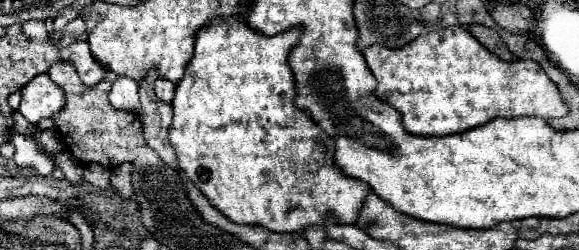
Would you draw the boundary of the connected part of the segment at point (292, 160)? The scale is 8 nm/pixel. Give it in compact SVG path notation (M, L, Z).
M221 18L211 22L209 26L205 26L203 30L199 30L197 40L195 40L195 54L189 62L189 66L185 68L185 76L181 78L181 82L177 84L175 90L175 98L173 98L173 124L169 128L169 142L177 152L177 164L179 168L185 172L185 176L207 196L207 200L211 200L211 204L215 208L219 208L219 212L223 212L223 216L227 216L231 222L237 224L259 224L271 232L295 232L295 234L303 234L309 226L325 226L327 220L331 222L339 222L339 224L355 224L357 216L361 212L361 206L367 198L367 194L371 192L371 186L345 176L335 164L333 164L333 140L327 138L327 134L311 120L311 116L303 110L297 110L293 104L295 98L295 78L293 72L287 64L287 54L291 52L291 48L297 44L301 30L287 30L281 32L277 36L263 36L259 32L251 32L251 28L247 26L247 22L239 20L239 18Z

